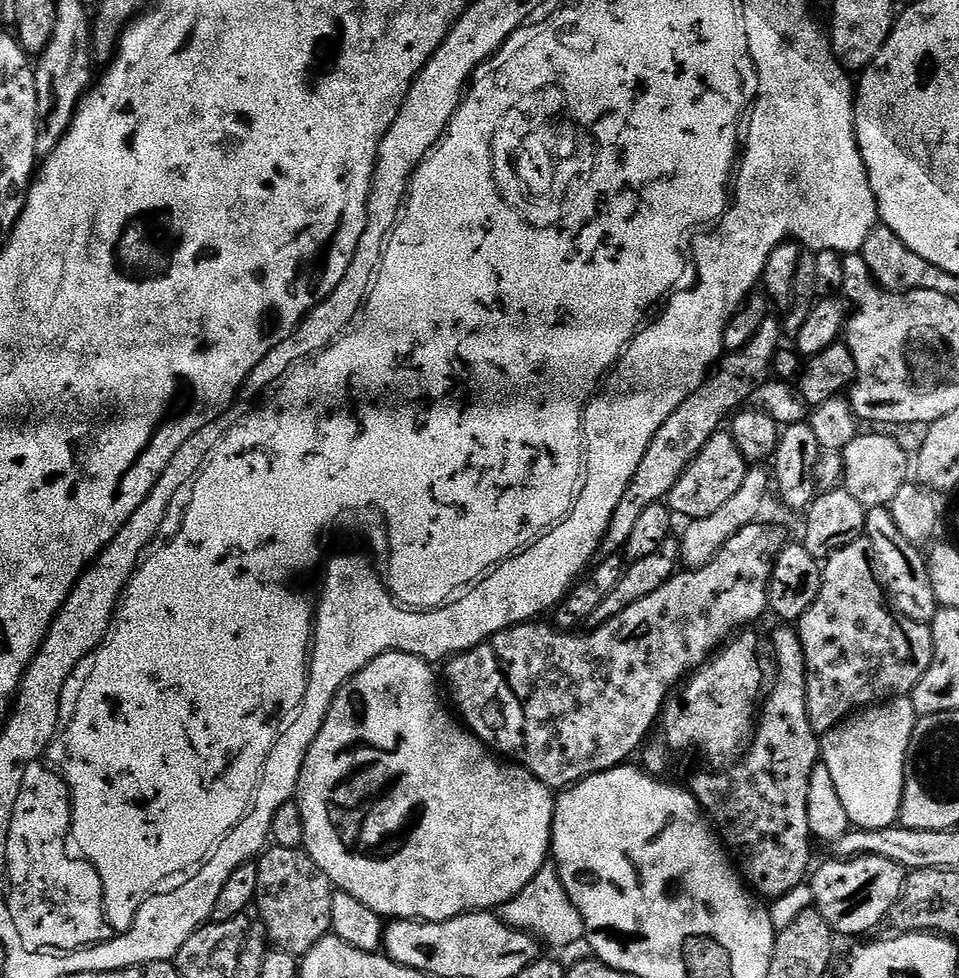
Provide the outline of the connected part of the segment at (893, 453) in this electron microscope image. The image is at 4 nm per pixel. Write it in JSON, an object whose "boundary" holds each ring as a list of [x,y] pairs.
{"boundary":[[[868,430],[865,434],[857,434],[845,446],[842,453],[844,459],[844,480],[842,486],[858,502],[862,502],[865,510],[870,508],[888,508],[894,494],[910,480],[910,456],[892,436],[879,436],[879,431]]]}

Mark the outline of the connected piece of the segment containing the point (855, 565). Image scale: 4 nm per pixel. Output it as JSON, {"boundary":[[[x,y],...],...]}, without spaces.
{"boundary":[[[867,538],[855,540],[831,552],[820,570],[822,584],[818,598],[814,598],[810,608],[798,621],[800,642],[806,660],[806,710],[810,726],[817,734],[835,728],[841,720],[848,719],[865,706],[908,696],[916,689],[916,683],[922,674],[926,674],[932,661],[931,627],[893,611],[883,587],[874,575],[872,559],[872,544]]]}

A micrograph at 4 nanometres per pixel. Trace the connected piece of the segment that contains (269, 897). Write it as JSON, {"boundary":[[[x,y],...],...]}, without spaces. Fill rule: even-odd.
{"boundary":[[[269,847],[259,857],[256,869],[258,890],[254,908],[260,911],[258,920],[265,926],[267,939],[291,956],[305,956],[323,936],[332,931],[330,902],[334,889],[331,882],[307,852],[299,848]]]}

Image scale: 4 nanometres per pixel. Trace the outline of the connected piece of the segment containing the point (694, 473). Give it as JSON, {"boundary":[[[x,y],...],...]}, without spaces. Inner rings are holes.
{"boundary":[[[731,431],[716,432],[688,463],[688,469],[674,482],[674,486],[668,491],[666,503],[677,517],[685,516],[683,518],[685,521],[706,518],[738,492],[749,467],[748,461],[738,450]]]}

